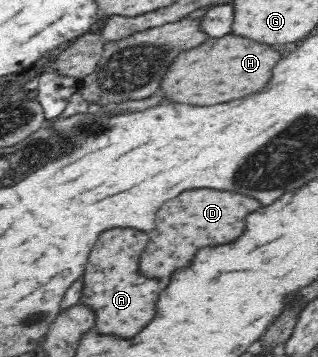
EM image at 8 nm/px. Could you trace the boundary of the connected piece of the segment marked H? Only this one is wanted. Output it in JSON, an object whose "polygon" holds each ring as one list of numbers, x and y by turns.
{"polygon":[[229,34,223,38,211,38,205,44,187,50,185,54,181,54,181,58,173,62,171,70,165,76,163,90,167,98,175,102,197,106,237,100,265,88,271,82,273,70,281,62,281,58,283,54,275,46,255,42,243,36]]}

